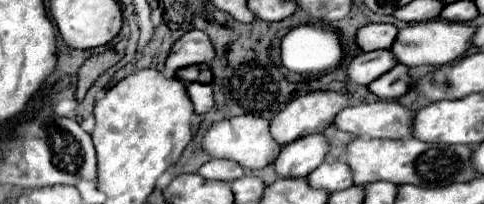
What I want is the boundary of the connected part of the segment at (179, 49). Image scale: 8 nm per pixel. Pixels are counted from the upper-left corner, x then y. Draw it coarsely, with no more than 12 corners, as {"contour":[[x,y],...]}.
{"contour":[[189,30],[173,44],[163,76],[215,56],[209,36]]}

